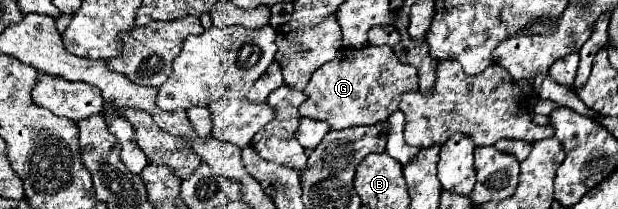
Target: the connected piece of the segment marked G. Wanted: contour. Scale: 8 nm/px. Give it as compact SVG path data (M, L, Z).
M387 45L365 49L341 49L337 57L321 65L305 87L305 103L301 103L301 117L327 121L331 129L347 129L357 125L377 125L387 121L399 109L403 93L419 89L419 75L413 65L401 63Z

